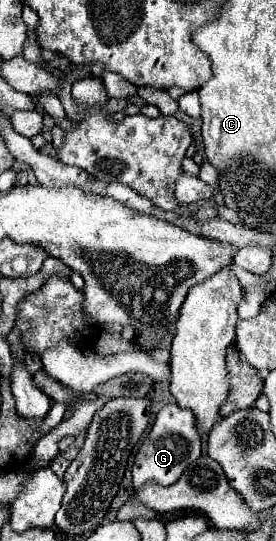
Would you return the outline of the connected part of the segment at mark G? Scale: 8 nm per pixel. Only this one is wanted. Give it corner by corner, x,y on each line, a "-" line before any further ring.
167,404
161,408
161,412
155,418
155,424
147,438
143,440
135,464
133,464
133,488
139,490
147,482
155,482
159,486
171,486
179,480
183,470
193,464
197,458
201,458
201,440
197,430
193,428
193,414
191,410
179,408
177,404

